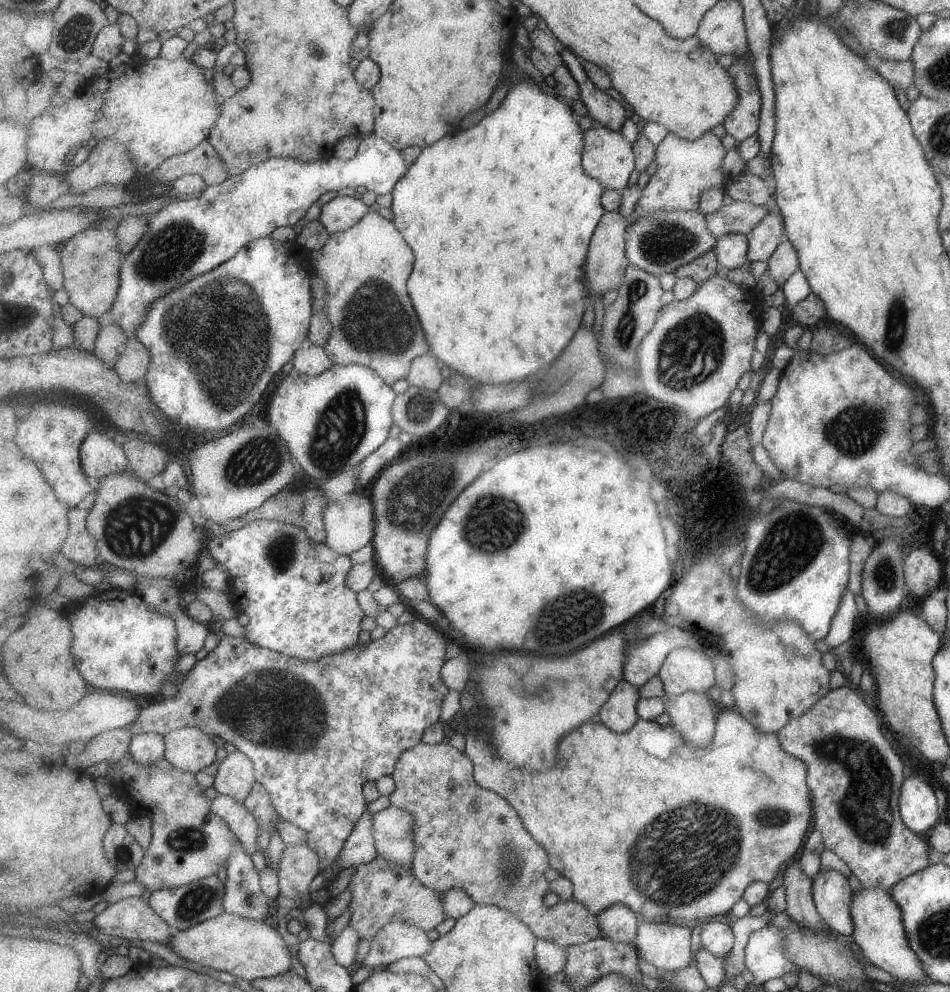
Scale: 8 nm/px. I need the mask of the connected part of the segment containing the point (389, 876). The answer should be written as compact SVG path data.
M378 856L370 863L356 867L349 889L351 890L349 926L360 934L361 939L370 940L370 942L387 923L395 919L429 932L437 929L450 916L446 909L444 892L433 891L419 880L415 872L383 857Z

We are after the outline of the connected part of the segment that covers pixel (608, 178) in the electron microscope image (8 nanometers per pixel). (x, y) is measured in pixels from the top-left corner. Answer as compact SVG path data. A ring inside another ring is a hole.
M594 125L586 131L586 152L582 163L587 174L600 180L605 188L623 192L636 169L636 154L632 142L623 132Z

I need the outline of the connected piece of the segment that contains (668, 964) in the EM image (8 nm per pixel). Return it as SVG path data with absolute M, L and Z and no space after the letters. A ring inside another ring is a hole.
M642 919L633 944L638 948L640 956L654 965L659 973L673 974L688 967L693 960L691 928L687 926Z

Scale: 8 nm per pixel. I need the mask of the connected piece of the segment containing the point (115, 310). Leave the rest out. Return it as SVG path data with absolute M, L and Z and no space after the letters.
M375 132L369 135L366 139L363 139L360 142L359 152L355 155L354 159L343 160L338 159L333 156L330 159L319 159L318 161L311 161L306 163L305 161L296 161L295 159L284 159L283 157L273 157L265 162L261 162L257 166L249 168L242 175L230 176L223 184L218 185L208 185L208 187L202 192L200 197L190 198L180 201L175 201L161 210L159 210L155 215L150 215L149 230L146 232L146 235L143 236L142 241L139 242L138 246L135 247L128 255L125 256L125 261L122 264L121 269L121 286L112 306L112 309L109 312L109 316L103 320L104 323L107 321L111 323L117 323L120 327L123 327L123 330L129 332L129 334L135 334L140 329L140 326L145 320L147 311L149 307L153 304L154 300L157 300L159 297L162 297L165 293L168 293L170 290L174 290L175 287L194 279L196 276L201 276L206 272L211 272L214 268L217 268L220 264L223 264L226 260L233 258L241 248L245 247L246 244L249 244L255 239L260 239L263 237L269 237L277 230L279 227L292 227L307 214L307 210L323 196L327 194L329 190L335 190L339 193L350 192L354 188L359 188L359 186L364 186L367 190L372 190L377 196L387 194L388 192L393 192L394 188L398 185L398 182L406 175L406 172L409 170L410 164L406 157L403 156L403 153L399 148L395 148L394 145L389 144L384 138L381 138Z

